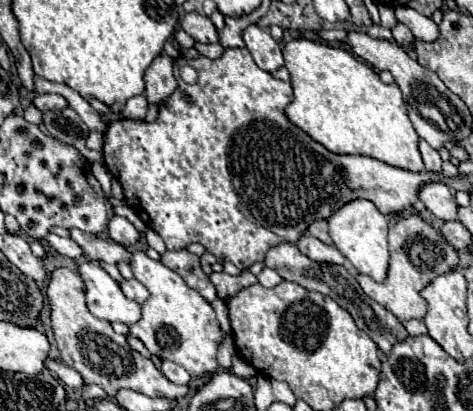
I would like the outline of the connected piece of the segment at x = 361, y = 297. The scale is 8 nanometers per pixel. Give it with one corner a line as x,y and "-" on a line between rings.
278,244
274,248
268,250
266,258
264,258
264,266
276,270
284,280
290,280
290,282
296,282
308,290
316,290
324,296
330,296
334,302
338,302
342,308
346,308
350,312
350,316
356,320
358,328
364,330
374,342
376,346
384,352
384,354
390,354
392,346
398,344
398,342
404,342
408,338
408,332
404,328
404,324
392,314
388,312
384,306
380,306
378,302
374,302
372,298
368,298
358,280
344,268
344,266
334,266
334,264
320,264
316,260
310,260
308,256
304,256
298,246
294,244

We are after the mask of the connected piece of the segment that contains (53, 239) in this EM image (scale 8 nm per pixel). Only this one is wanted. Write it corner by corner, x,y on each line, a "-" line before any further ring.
48,234
46,236
46,240
48,240
48,244
58,252
58,254
62,254
62,256
68,256
68,258
72,258
72,260
80,260
82,256
84,256
84,250
72,240
72,238
60,238
60,236
56,236
56,234

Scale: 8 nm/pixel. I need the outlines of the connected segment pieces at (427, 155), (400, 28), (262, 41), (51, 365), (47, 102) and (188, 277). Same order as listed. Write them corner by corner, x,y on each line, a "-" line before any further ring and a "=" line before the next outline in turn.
424,140
418,142
418,148
420,148
420,154
422,154
422,160
424,160
424,166
426,166
426,172
432,172
432,174
442,174
440,166
442,166
442,158
440,154
430,146
426,144
=
396,24
396,26
392,28
392,34
394,34
394,40
396,40
402,48
408,48
408,46
412,44
412,40
414,40
410,28
404,26
404,24
=
258,24
248,26
244,30
244,42
246,42
246,48
250,50
254,62
262,70
274,72
276,68
284,66
280,46
276,44
276,40
270,36
270,32
266,28
260,28
=
47,358
45,361
45,366
48,368
57,378
60,378
60,382
68,388
80,388
84,382
82,382
82,376
72,370
70,366
64,366
63,363
57,362
50,358
=
36,94
34,106
40,112
48,112
48,110
62,110
68,106
68,102
60,94
=
176,250
176,252
162,254
162,262
168,268
172,268
174,272
178,272
190,288
200,290
200,286
204,286
204,272
200,268
200,258
198,256
186,252
186,250

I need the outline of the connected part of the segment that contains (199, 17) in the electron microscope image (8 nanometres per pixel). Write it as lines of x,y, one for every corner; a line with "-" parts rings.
198,12
184,14
180,26
182,26
182,30
188,32
196,42
210,42
210,44
216,44
216,42
218,42
218,32
216,32
214,24
210,22
210,18
204,16
204,14
198,14

